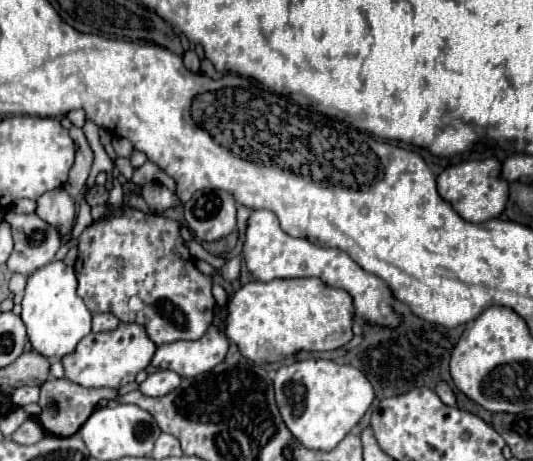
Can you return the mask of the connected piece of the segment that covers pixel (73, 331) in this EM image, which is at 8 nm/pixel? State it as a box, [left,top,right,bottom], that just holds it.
[21,262,93,358]

